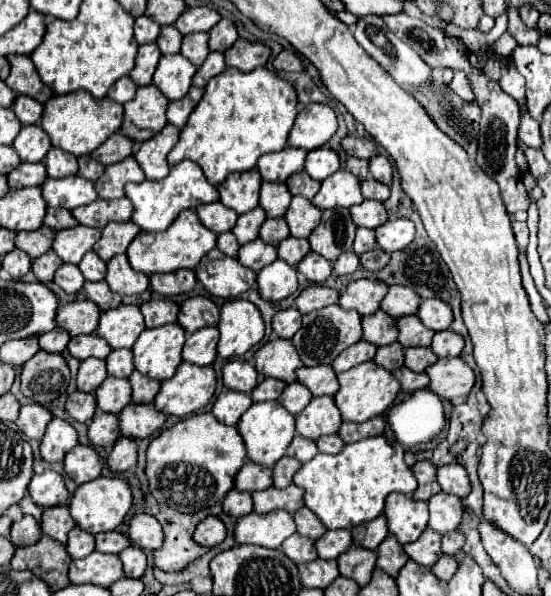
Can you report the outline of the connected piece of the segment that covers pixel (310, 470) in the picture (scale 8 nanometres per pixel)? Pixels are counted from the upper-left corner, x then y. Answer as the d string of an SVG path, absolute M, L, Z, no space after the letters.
M381 434L355 444L347 444L339 454L317 454L305 462L293 482L305 490L305 506L329 528L355 528L383 514L385 498L391 492L413 494L417 480L405 464L405 448Z

